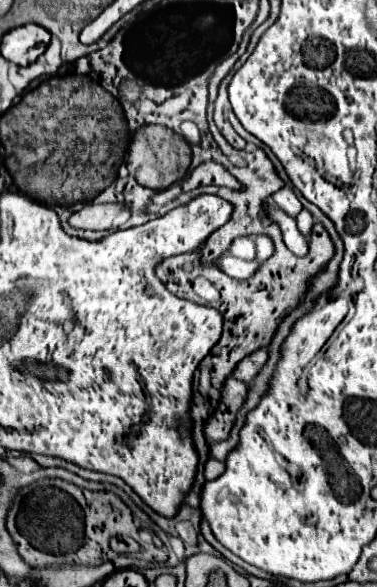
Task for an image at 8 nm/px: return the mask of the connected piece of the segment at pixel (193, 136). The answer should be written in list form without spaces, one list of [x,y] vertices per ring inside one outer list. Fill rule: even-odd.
[[[183,122],[181,124],[181,134],[191,142],[191,144],[197,144],[199,142],[199,130],[197,130],[197,124],[195,122]]]

